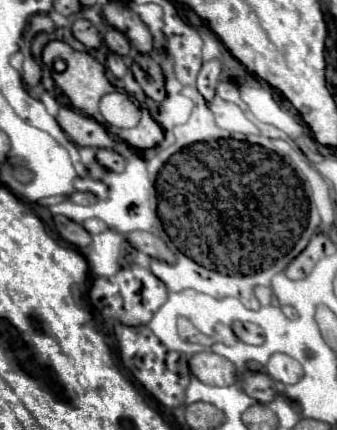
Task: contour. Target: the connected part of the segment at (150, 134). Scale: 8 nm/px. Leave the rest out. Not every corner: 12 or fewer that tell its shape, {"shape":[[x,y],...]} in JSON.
{"shape":[[146,110],[132,130],[110,128],[136,150],[154,148],[164,138],[162,128]]}

